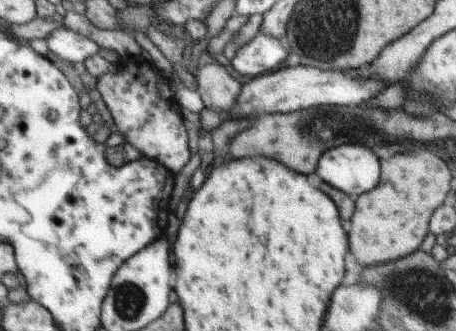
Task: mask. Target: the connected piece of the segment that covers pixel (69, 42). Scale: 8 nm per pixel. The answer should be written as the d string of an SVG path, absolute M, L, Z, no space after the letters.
M66 28L53 30L46 37L45 43L47 43L49 52L72 64L84 61L89 55L97 53L100 48L91 39Z

